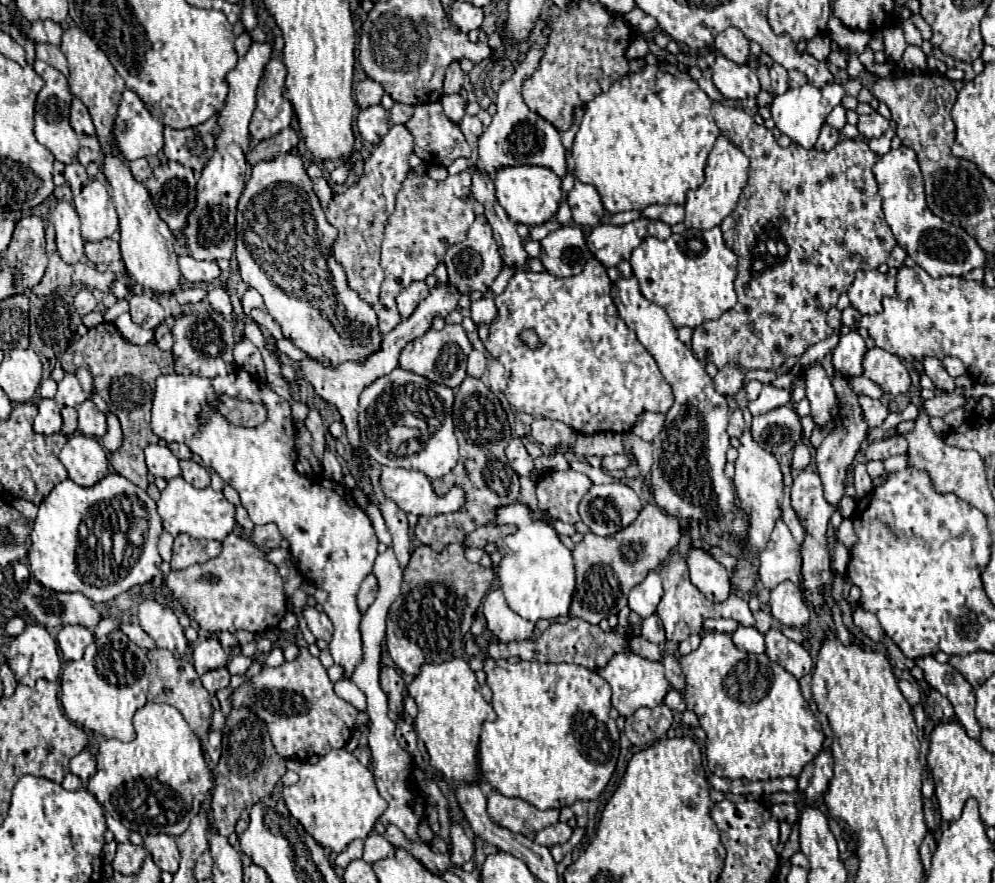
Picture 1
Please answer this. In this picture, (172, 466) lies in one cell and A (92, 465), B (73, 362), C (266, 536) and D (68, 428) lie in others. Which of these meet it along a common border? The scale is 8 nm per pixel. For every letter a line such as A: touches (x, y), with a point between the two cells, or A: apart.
A: apart
B: touches (144, 456)
C: apart
D: apart

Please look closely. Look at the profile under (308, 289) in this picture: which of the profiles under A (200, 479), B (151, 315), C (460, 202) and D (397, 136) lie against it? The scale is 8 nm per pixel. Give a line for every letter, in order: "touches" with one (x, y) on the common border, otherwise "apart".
A: apart
B: apart
C: touches (377, 319)
D: touches (340, 263)

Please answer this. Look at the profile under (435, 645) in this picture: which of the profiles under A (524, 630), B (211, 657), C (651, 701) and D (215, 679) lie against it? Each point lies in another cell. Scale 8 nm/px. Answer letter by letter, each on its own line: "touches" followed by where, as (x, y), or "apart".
A: touches (486, 594)
B: apart
C: apart
D: apart

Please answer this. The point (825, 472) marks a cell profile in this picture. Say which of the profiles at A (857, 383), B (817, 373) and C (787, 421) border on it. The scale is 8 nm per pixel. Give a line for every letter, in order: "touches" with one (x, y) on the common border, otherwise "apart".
A: touches (850, 388)
B: touches (837, 398)
C: apart

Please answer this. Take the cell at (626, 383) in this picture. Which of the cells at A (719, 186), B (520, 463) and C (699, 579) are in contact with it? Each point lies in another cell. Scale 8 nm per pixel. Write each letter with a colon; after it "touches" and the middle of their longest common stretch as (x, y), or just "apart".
A: apart
B: apart
C: apart

